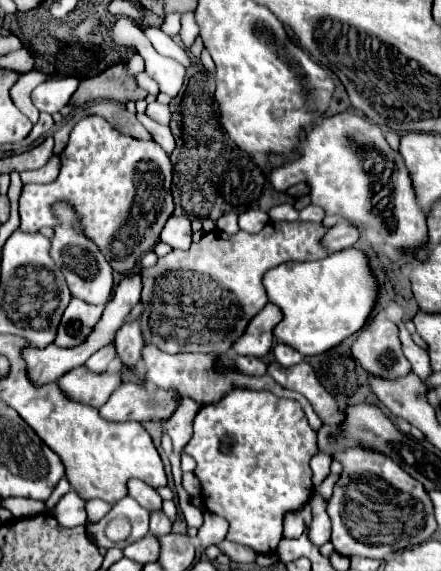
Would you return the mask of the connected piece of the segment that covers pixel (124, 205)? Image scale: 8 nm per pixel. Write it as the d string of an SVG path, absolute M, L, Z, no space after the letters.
M91 115L75 124L67 143L67 148L59 155L61 168L53 184L25 184L21 194L21 230L37 232L43 226L59 226L59 218L53 214L53 204L67 202L75 214L77 224L81 226L83 236L97 244L105 260L119 274L129 274L137 268L141 256L151 250L163 230L163 224L173 214L173 196L171 196L171 178L173 164L165 150L153 140L137 140L115 130L101 116Z

